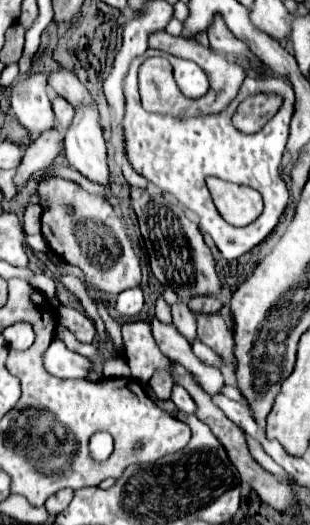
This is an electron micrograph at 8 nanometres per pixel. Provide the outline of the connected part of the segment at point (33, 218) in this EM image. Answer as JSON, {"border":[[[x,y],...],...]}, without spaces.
{"border":[[[31,204],[25,212],[25,232],[28,235],[35,235],[41,232],[41,214],[43,210],[39,208],[39,204]]]}

